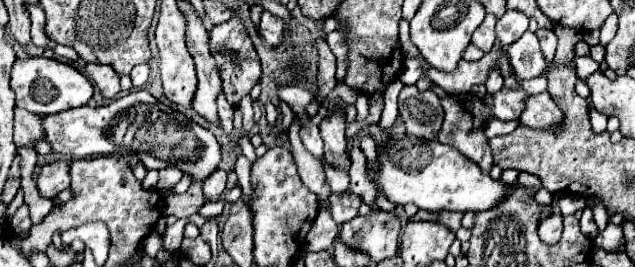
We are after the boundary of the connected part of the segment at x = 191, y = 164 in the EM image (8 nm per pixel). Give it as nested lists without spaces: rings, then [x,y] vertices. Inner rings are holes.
[[[135,90],[105,106],[81,106],[69,112],[43,116],[41,126],[53,152],[71,154],[75,158],[101,154],[133,156],[143,162],[147,170],[177,166],[185,174],[191,174],[195,182],[213,174],[221,162],[221,148],[209,130],[161,104],[147,90]]]

